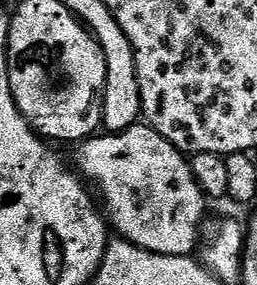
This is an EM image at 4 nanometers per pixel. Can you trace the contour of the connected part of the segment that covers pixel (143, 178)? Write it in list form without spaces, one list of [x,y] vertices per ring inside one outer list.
[[[136,125],[124,131],[99,133],[80,142],[77,150],[79,152],[75,155],[74,166],[78,174],[94,188],[97,195],[99,190],[98,198],[101,200],[106,222],[110,224],[113,231],[115,226],[116,236],[126,239],[134,247],[152,251],[158,255],[190,256],[194,252],[191,250],[194,247],[196,250],[200,246],[201,232],[205,226],[203,210],[209,206],[208,200],[199,187],[195,174],[191,171],[188,156],[176,149],[169,141],[165,141],[165,137],[158,135],[154,127]]]

